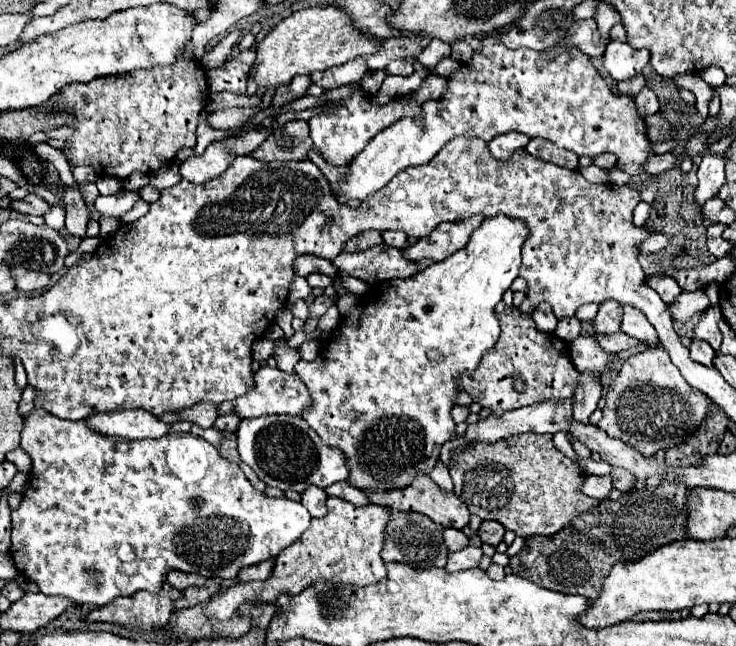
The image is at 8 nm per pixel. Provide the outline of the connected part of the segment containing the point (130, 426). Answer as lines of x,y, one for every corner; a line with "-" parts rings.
141,409
133,411
113,411
113,413
97,413
85,419
87,425
115,439
161,439
169,433
169,423
163,423
159,417
149,415

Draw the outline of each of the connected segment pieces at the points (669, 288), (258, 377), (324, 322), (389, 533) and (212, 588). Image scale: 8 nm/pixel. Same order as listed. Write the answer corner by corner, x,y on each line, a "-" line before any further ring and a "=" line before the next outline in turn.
653,275
653,277
647,277
645,283
655,289
661,299
675,299
675,295
681,293
681,287
677,285
677,281
669,275
=
261,367
255,373
255,387
249,389
249,393
237,397
235,401
235,413
241,417
261,417
261,415
303,415
303,411
311,405
311,395
305,387
305,383
301,383
301,379
297,379
295,373
285,373
281,369
275,367
=
334,297
333,305
327,310
327,312
320,317
317,328
321,332
330,332
332,329
336,328
339,324
341,315
339,313
337,303
338,297
=
391,511
391,519
395,519
395,525
387,525
385,529
385,547
381,557
385,561
401,561
411,565
413,569
425,569
425,567
445,567
447,563
447,547
443,543
443,527
433,523
429,517
419,513
401,513
=
207,579
207,583
201,585
201,587
189,587
189,589
183,591
183,599
187,601
187,605
177,605
175,603
175,611
195,607
197,603
207,603
217,591
219,591
219,583
215,583
213,579

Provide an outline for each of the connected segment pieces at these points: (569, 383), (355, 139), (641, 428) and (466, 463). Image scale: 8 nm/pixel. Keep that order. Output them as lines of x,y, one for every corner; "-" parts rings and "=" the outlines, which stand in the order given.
501,301
497,305
497,317
501,323
501,335
473,371
461,373
461,389
495,417
543,399
571,397
581,373
571,363
569,343
559,339
555,333
537,331
531,315
521,313
515,305
509,307
=
353,91
347,99
341,101
341,107
323,111
309,121
311,139
327,163
347,165
349,159
353,159
369,143
369,139
375,137
375,133
393,125
401,117
419,117
419,115
421,115
421,105
415,101
407,103
405,99
393,99
387,105
379,107
379,105
373,105
363,91
=
663,347
631,355
607,389
607,405
597,423
609,437
629,443
645,457
683,443
707,419
713,401
681,377
=
511,435
495,443
473,441
453,451
449,461
455,495
471,513
485,521
499,521
519,537
555,535
577,513
589,511
599,501
581,493
585,475
551,441
551,435

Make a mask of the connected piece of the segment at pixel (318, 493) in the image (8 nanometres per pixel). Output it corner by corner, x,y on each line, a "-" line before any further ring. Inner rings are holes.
307,487
301,493
301,503
307,507
307,511
311,513
311,517
325,517
327,515
325,501
327,501
327,495
319,487

